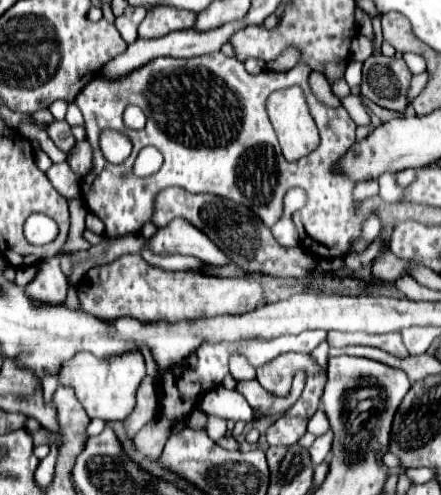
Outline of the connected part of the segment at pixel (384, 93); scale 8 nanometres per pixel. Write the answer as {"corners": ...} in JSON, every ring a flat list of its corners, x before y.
{"corners":[[371,56,363,62,363,82,361,96,375,102,387,110,405,110,407,108,407,88,411,82,411,72,405,60]]}

